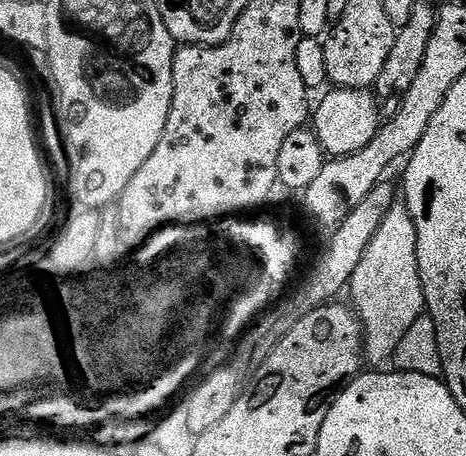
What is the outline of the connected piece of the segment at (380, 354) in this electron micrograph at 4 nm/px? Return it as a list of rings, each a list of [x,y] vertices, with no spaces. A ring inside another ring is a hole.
[[[396,202],[383,218],[378,232],[371,238],[362,261],[349,280],[348,294],[353,295],[351,307],[361,321],[363,356],[381,366],[392,361],[393,351],[403,342],[403,334],[411,330],[415,318],[425,312],[425,295],[419,278],[417,261],[417,231],[409,209]]]

